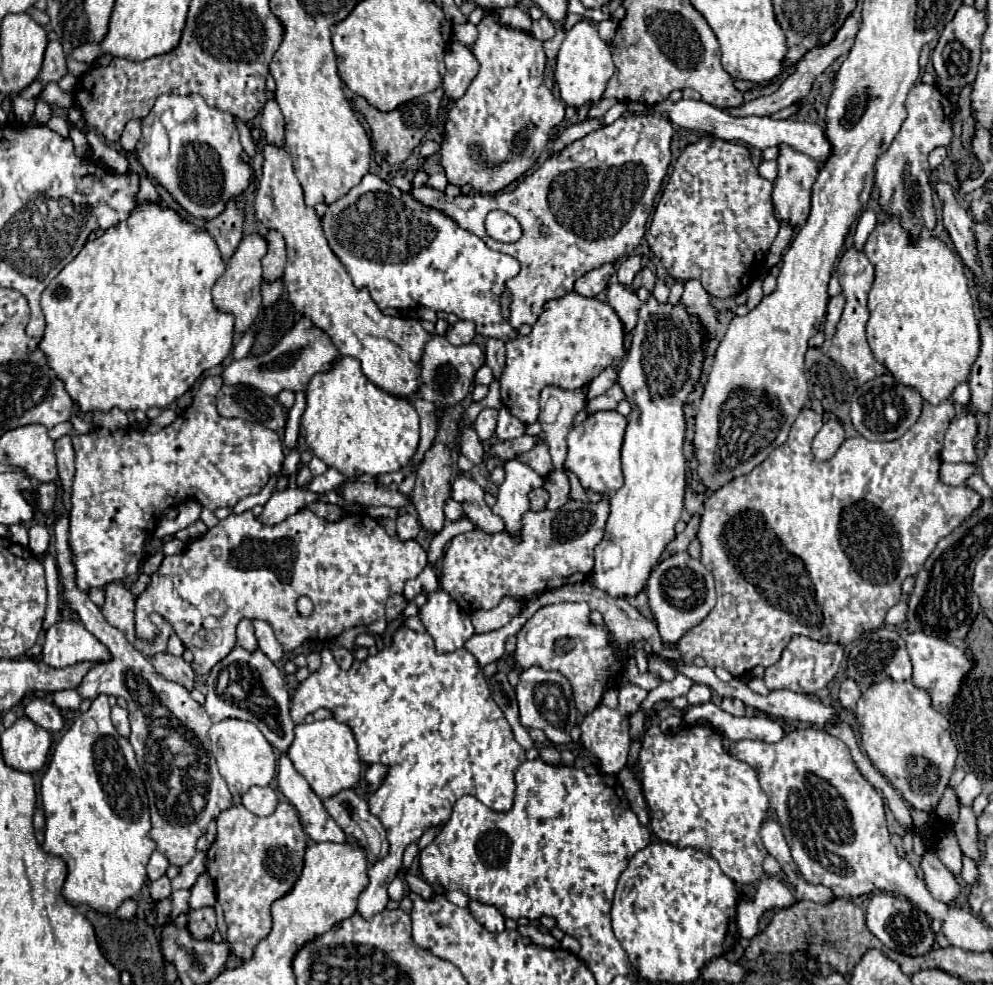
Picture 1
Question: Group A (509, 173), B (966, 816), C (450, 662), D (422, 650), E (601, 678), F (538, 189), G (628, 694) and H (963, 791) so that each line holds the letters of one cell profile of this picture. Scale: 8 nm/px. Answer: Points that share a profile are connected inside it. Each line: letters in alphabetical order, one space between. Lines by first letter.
A
B
C D
E
F
G
H

